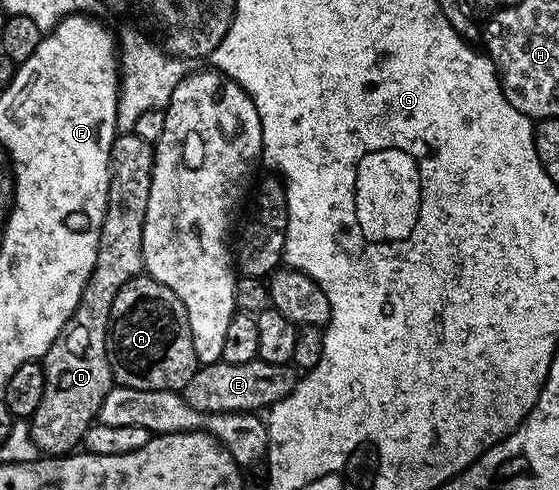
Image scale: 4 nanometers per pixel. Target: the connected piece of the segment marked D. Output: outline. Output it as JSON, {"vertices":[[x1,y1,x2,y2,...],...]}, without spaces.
{"vertices":[[134,132,117,135,112,144,112,167,108,170,108,202,104,212,104,222,98,239,98,255,90,271,90,279,78,299,78,307,70,319,60,329,60,334,44,352,42,364,46,391,42,391,42,403,30,419,31,437,39,452,44,455,67,455,83,442,84,432,97,420,102,399,114,387,112,368,108,362,108,320,110,307,114,307,114,295,130,279,141,276,144,269,142,255,142,231,146,223,146,203,150,203,150,183,152,182,153,142,142,139]]}

